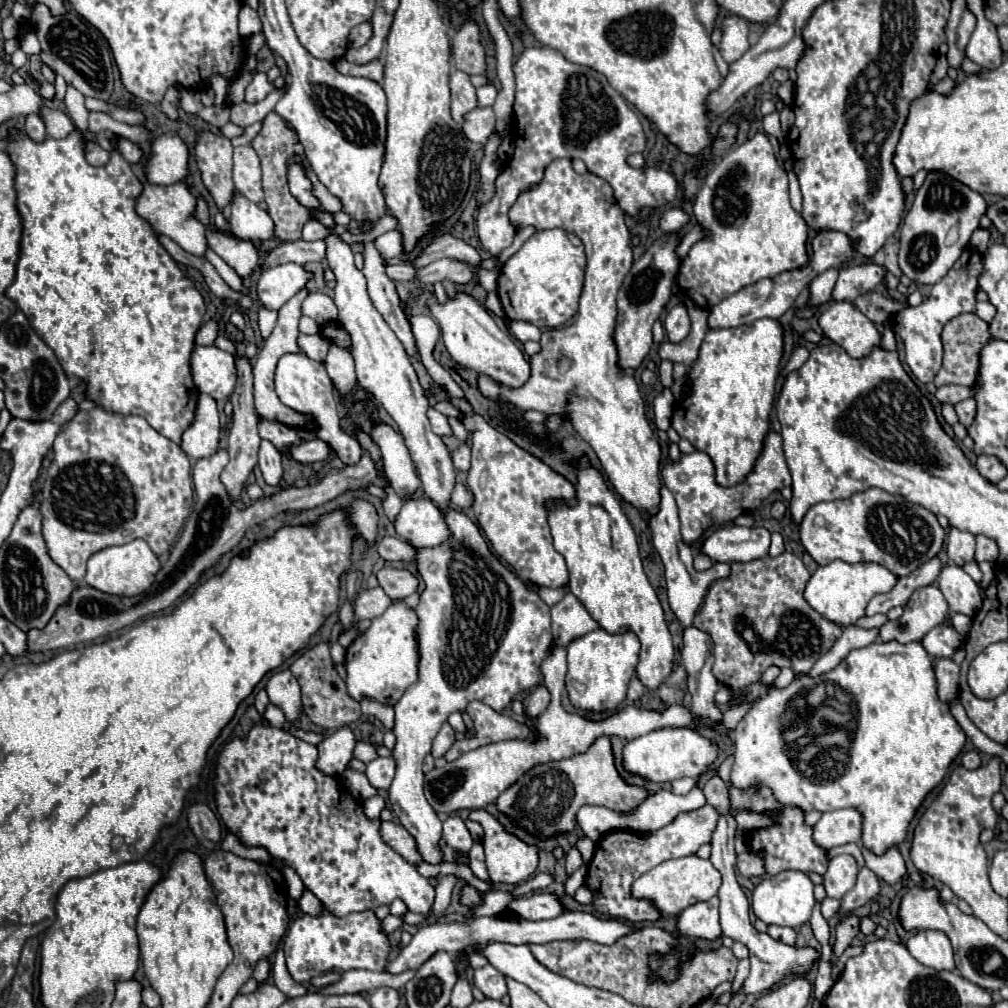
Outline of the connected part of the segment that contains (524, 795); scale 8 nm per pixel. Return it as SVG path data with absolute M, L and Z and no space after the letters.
M598 737L584 753L560 761L548 761L548 765L532 767L496 799L496 807L530 835L550 839L574 829L576 813L582 805L604 805L614 811L630 811L648 795L650 793L646 793L644 789L632 787L622 781L614 767L610 739Z

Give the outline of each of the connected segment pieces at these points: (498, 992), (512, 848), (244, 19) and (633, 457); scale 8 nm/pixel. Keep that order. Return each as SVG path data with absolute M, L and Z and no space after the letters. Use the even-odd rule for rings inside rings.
M492 965L474 971L474 985L490 999L502 999L508 993L504 975L496 971Z
M484 809L472 811L468 815L468 819L470 821L478 821L484 827L482 845L484 845L484 851L486 851L486 867L488 867L492 883L518 885L518 883L522 883L522 881L526 881L526 879L532 877L532 873L536 871L536 865L538 865L538 849L536 847L526 845L518 837L514 837L512 833L504 831L504 827L488 811L484 811Z
M242 5L242 7L240 7L240 13L238 13L238 33L240 33L242 37L260 33L258 13L256 13L254 9L250 9L248 5Z
M554 159L544 171L544 179L520 193L508 217L516 229L528 225L536 227L536 231L560 227L580 237L588 259L586 281L574 321L542 333L542 351L530 357L532 379L524 387L512 391L488 379L488 375L480 375L478 387L490 399L492 395L508 399L508 403L524 411L536 409L570 419L572 427L598 455L616 491L628 503L636 503L648 517L648 511L656 511L656 491L660 491L660 445L646 419L644 401L634 377L618 365L614 343L616 293L632 267L632 245L624 211L604 179L594 173L578 175L570 159Z

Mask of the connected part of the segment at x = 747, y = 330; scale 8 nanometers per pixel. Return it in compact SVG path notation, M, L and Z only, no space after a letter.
M776 319L708 331L698 359L688 371L690 389L674 407L672 427L696 449L706 451L716 467L716 481L724 487L744 481L762 451L768 415L774 405L778 365L784 351L784 329Z

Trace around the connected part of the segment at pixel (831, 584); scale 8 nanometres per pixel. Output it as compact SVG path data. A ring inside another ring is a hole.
M832 561L824 567L818 567L814 575L808 579L804 589L804 599L810 603L812 609L816 609L824 619L836 623L836 625L854 625L866 611L866 603L880 593L892 591L896 585L896 577L878 563L844 563L844 561Z

